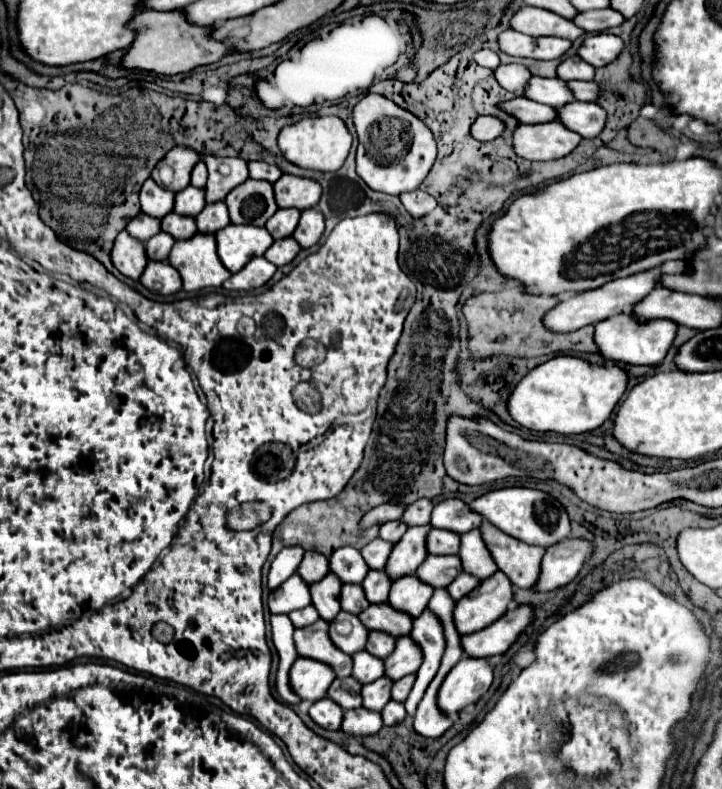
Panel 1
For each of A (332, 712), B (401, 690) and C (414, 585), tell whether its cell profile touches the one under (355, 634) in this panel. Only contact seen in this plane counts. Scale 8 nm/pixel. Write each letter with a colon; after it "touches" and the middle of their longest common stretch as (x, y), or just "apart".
A: apart
B: apart
C: apart

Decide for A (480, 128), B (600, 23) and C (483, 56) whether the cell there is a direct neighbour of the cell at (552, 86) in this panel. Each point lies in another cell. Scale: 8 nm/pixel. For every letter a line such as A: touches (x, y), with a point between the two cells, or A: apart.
A: apart
B: apart
C: apart

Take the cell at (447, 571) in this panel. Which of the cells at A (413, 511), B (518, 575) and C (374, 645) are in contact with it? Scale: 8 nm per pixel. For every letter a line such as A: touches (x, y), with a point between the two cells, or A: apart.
A: apart
B: apart
C: apart

